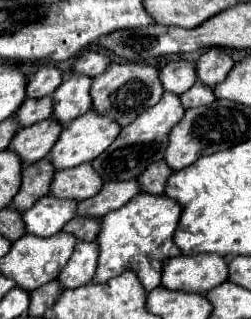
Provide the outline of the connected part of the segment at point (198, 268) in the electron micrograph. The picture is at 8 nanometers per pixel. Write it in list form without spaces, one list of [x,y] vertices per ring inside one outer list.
[[[193,255],[193,257],[173,257],[167,259],[163,267],[161,285],[171,291],[187,293],[207,293],[227,279],[227,263],[219,255]]]

